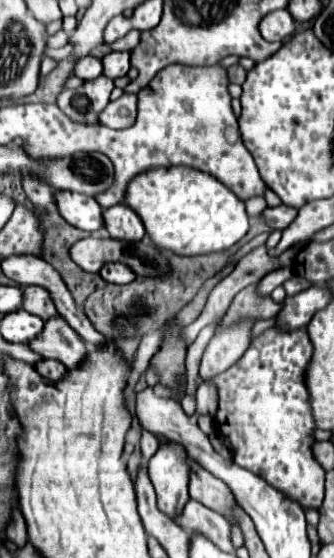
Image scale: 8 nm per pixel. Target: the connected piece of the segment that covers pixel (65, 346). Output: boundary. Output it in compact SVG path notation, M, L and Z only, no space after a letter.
M59 313L47 321L47 333L43 333L43 337L29 347L45 359L61 361L69 371L79 369L89 353L75 329L71 329L67 319Z

